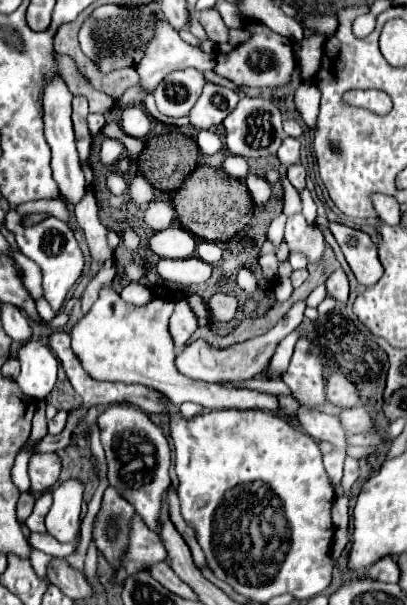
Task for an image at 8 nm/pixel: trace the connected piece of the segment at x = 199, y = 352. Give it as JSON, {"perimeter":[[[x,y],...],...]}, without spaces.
{"perimeter":[[[297,302],[297,304],[291,306],[291,310],[267,334],[263,334],[259,338],[253,338],[253,340],[247,340],[247,342],[241,342],[241,344],[235,344],[235,346],[229,346],[229,348],[223,348],[223,350],[211,348],[205,340],[197,340],[197,342],[193,342],[193,344],[189,344],[189,346],[185,346],[183,350],[177,352],[177,360],[175,360],[177,370],[181,374],[193,378],[193,380],[207,380],[207,382],[213,382],[213,384],[217,384],[221,380],[253,378],[269,366],[269,360],[275,354],[277,344],[301,324],[303,310],[305,309],[305,302]]]}

